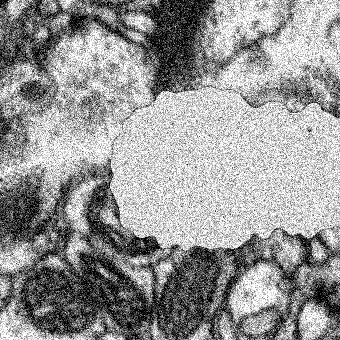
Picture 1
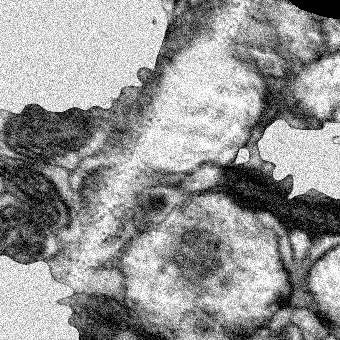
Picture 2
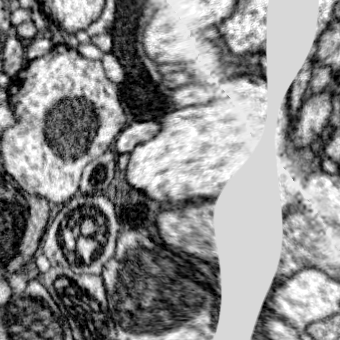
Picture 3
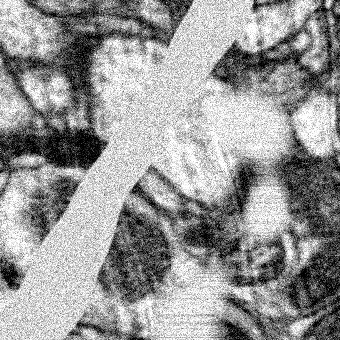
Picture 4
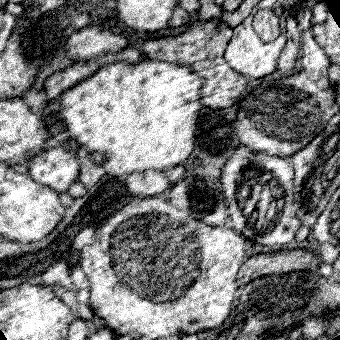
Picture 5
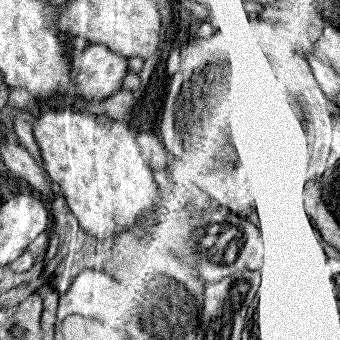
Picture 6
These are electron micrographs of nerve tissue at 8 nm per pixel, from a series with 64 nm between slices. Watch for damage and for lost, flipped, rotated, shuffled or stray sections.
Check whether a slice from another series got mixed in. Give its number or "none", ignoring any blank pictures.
none

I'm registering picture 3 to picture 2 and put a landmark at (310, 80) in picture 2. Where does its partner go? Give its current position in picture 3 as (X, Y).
(257, 30)

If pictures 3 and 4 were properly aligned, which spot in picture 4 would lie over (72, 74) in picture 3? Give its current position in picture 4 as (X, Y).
(18, 203)

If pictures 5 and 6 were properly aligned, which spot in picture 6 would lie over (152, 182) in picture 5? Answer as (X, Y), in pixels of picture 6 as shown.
(152, 153)

